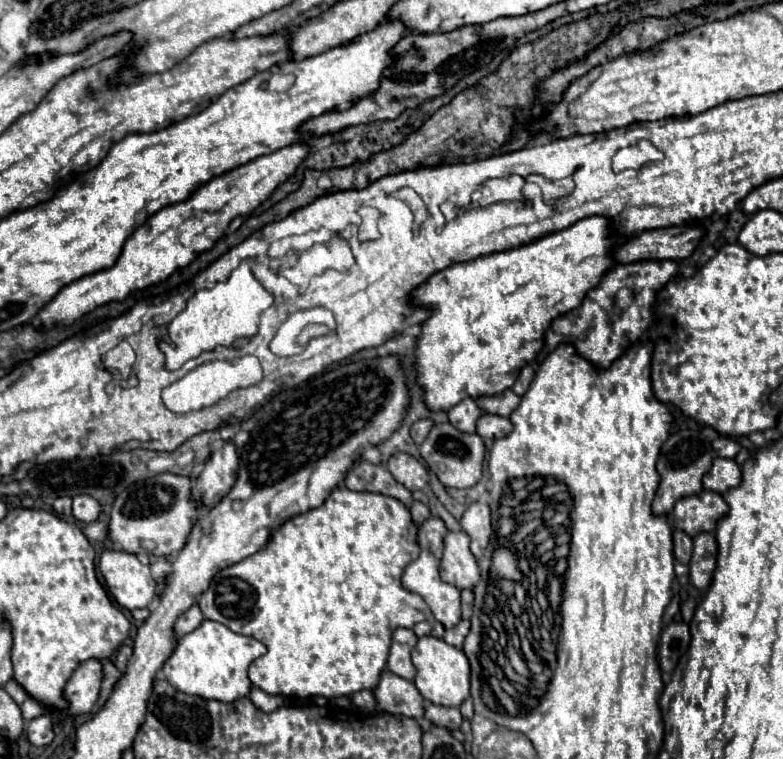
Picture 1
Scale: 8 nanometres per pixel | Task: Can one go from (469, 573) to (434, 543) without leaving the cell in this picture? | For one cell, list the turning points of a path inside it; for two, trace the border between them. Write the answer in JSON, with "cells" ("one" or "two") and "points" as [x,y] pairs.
{"cells":"two","points":[[449,532],[446,535],[444,541],[445,547],[440,561],[439,574],[440,577],[446,583],[454,585],[454,587],[457,587],[461,592]]}

